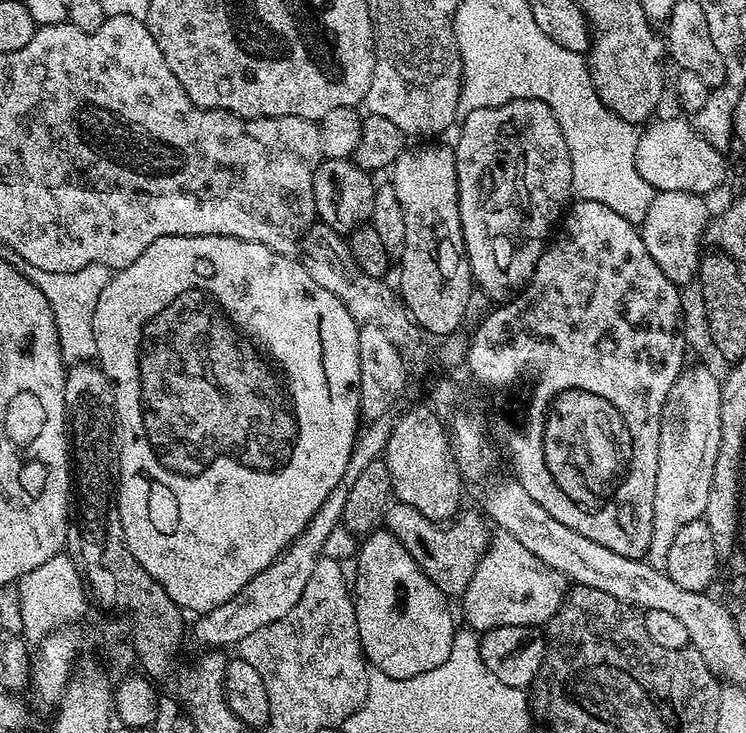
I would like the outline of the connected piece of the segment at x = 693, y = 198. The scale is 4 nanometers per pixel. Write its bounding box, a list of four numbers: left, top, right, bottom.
[639,190,710,286]

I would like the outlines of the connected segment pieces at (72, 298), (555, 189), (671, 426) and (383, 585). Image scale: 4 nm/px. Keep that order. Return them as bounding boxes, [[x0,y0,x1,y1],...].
[[34,264,110,366],[454,100,573,293],[646,364,722,568],[354,530,457,680]]

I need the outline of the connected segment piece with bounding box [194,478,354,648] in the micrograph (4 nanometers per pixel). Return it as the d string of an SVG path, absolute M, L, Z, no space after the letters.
M342 478L338 486L330 490L329 497L322 502L318 513L314 514L314 518L303 528L302 534L291 543L291 546L285 548L278 559L266 570L262 570L262 573L256 574L238 594L230 598L230 602L224 602L214 610L197 617L194 626L195 638L206 645L206 648L227 648L226 646L230 645L233 647L239 645L247 635L254 634L262 626L268 626L288 614L291 607L301 598L311 571L323 555L324 542L332 530L339 527L343 519L347 495L353 486L354 483Z

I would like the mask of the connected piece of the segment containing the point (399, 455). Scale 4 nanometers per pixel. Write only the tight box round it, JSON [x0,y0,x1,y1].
[382,407,466,522]

